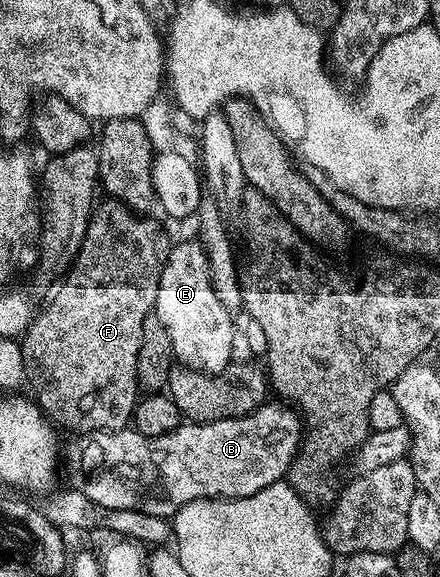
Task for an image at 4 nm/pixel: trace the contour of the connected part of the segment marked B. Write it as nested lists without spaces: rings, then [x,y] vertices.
[[[264,403],[259,408],[254,409],[249,415],[238,417],[237,419],[221,419],[220,421],[210,421],[204,425],[194,423],[181,423],[173,431],[169,431],[165,435],[157,435],[156,437],[146,437],[141,435],[135,428],[128,427],[126,429],[112,429],[105,433],[89,433],[82,440],[75,439],[71,446],[65,449],[65,473],[67,469],[67,477],[70,488],[78,490],[89,498],[93,503],[97,503],[106,509],[124,509],[125,511],[141,511],[145,515],[157,515],[158,517],[174,518],[176,511],[181,507],[185,507],[194,501],[209,501],[218,499],[221,501],[232,501],[234,497],[248,497],[249,495],[257,495],[257,491],[265,491],[265,487],[269,487],[273,483],[284,480],[287,475],[287,468],[293,463],[295,454],[299,451],[301,438],[305,432],[301,417],[294,408],[288,407],[283,403],[275,403],[279,405],[271,405],[272,403]]]

